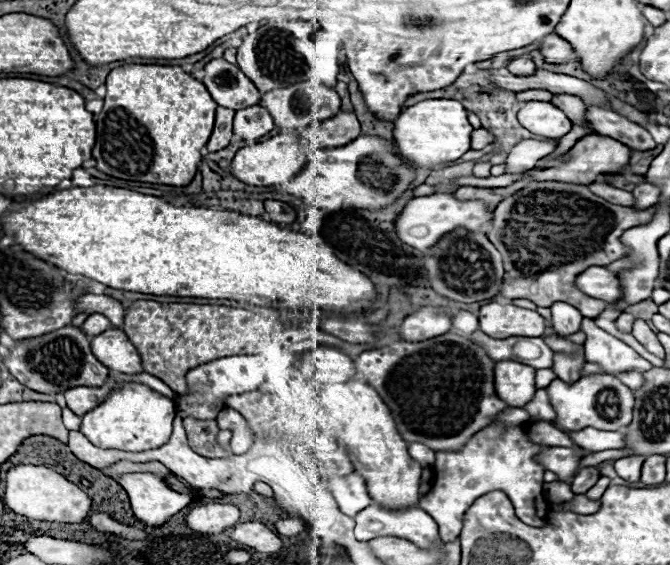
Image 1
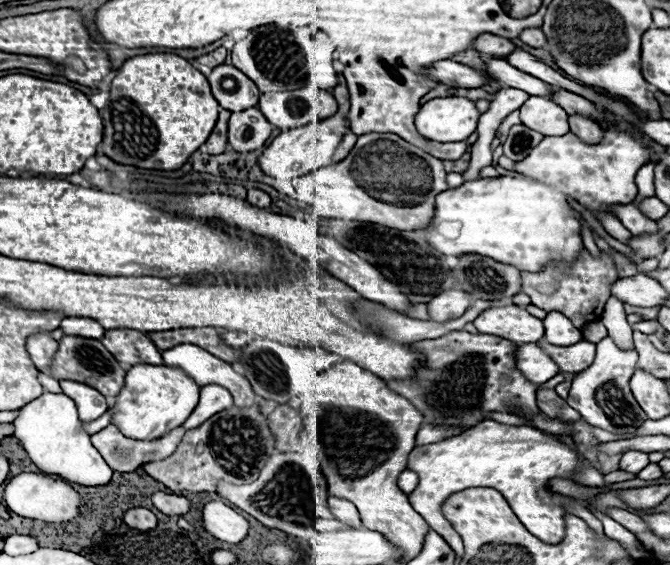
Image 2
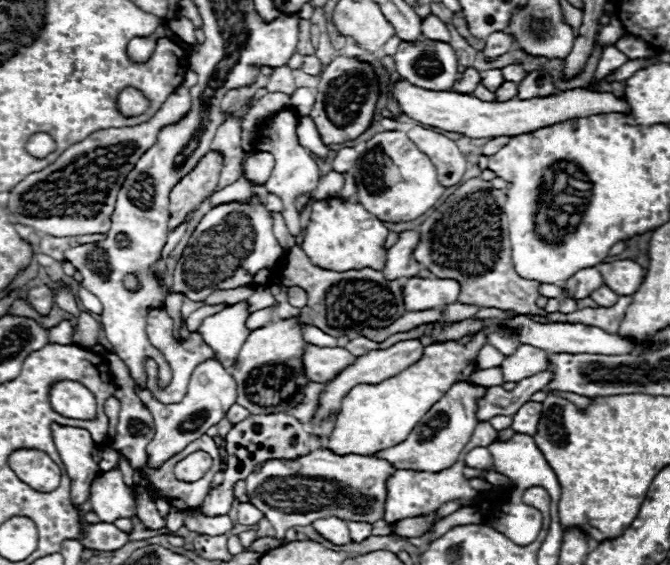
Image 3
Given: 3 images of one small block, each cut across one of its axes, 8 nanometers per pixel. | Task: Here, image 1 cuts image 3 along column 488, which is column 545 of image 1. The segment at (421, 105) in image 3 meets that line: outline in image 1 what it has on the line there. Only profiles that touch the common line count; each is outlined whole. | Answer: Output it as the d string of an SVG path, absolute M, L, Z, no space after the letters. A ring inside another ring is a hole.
M526 102L518 112L518 120L524 128L544 138L558 140L572 130L572 122L568 120L568 116L550 102Z

